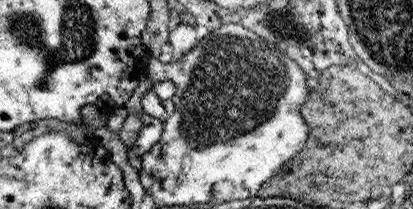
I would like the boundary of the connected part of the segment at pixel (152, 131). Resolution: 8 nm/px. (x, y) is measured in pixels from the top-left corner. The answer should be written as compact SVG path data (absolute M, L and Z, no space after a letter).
M142 113L142 122L143 127L141 128L138 140L127 150L128 161L137 170L138 174L142 168L141 156L160 141L163 131L163 121L152 118L152 115Z

